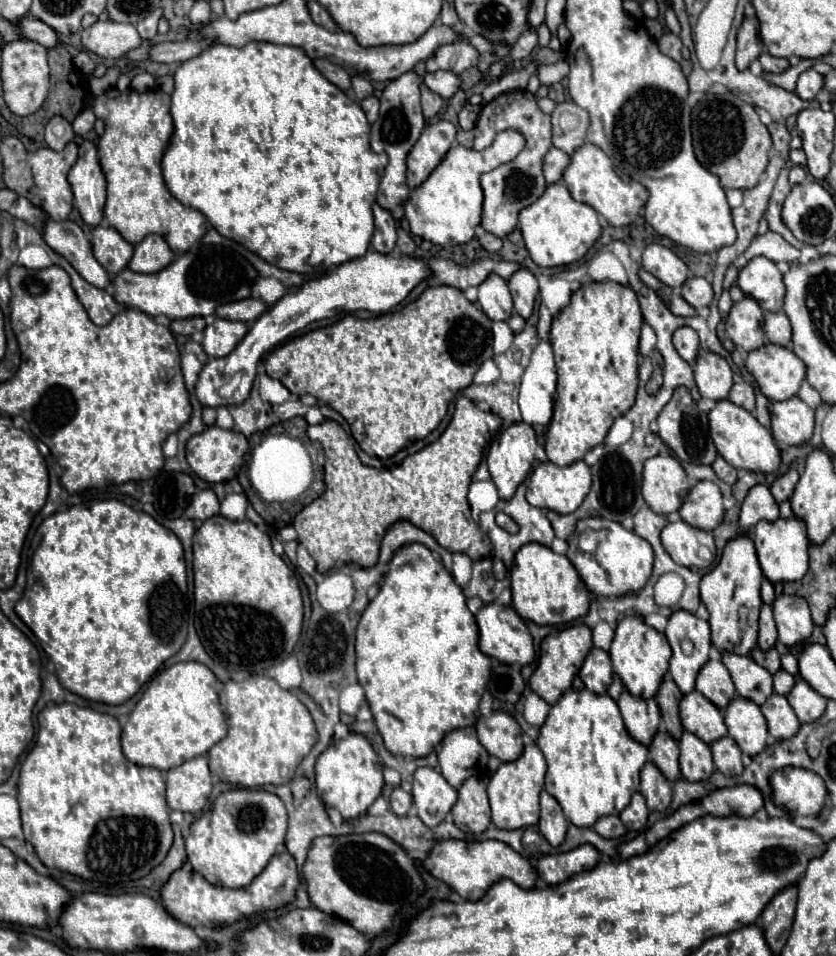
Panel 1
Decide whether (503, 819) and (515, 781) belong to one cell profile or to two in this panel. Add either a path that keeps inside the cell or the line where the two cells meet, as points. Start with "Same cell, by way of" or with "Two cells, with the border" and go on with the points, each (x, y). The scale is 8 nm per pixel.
Same cell, by way of (508, 795)

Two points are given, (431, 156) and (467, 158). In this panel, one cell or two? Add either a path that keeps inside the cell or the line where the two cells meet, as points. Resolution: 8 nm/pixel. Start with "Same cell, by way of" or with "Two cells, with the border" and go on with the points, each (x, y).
Two cells, with the border (412, 190), (415, 190), (429, 178), (429, 175), (441, 164), (449, 149), (454, 147), (456, 143)

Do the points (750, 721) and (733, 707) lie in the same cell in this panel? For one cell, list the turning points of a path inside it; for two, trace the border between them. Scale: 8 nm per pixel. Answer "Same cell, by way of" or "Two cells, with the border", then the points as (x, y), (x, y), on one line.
Same cell, by way of (740, 719)

